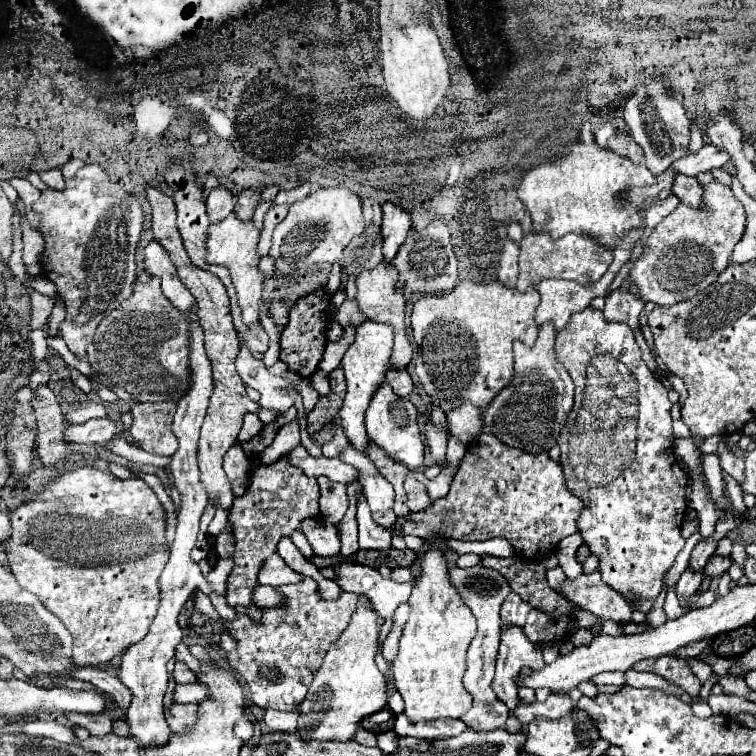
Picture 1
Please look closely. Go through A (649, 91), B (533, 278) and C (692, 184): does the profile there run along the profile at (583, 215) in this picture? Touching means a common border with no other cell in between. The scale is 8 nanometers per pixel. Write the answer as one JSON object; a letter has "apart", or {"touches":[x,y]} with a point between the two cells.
{"A":{"touches":[667,167]},"B":{"touches":[574,232]},"C":{"touches":[676,178]}}

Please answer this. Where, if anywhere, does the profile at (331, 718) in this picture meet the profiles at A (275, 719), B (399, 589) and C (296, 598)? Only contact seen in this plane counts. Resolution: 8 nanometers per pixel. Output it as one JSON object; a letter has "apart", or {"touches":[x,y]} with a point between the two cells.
{"A":{"touches":[298,722]},"B":{"touches":[372,605]},"C":{"touches":[327,651]}}

